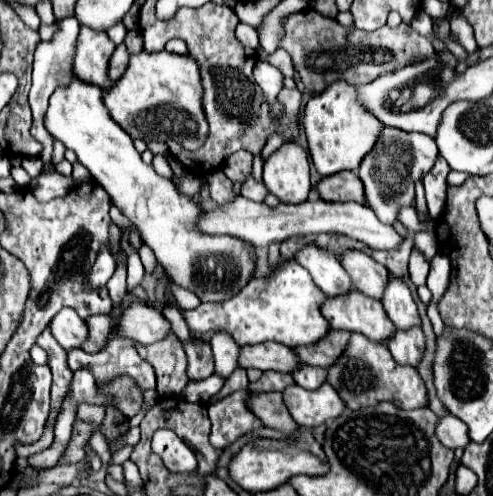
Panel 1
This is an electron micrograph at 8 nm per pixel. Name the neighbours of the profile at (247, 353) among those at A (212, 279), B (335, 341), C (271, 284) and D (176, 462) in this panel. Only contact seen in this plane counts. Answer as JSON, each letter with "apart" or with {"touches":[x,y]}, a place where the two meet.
{"A":"apart","B":{"touches":[297,356]},"C":{"touches":[269,341]},"D":"apart"}

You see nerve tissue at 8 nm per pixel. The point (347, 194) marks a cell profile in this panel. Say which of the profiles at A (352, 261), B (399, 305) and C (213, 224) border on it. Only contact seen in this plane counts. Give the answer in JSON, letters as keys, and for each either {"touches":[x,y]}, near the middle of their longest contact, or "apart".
{"A":"apart","B":"apart","C":{"touches":[340,201]}}

